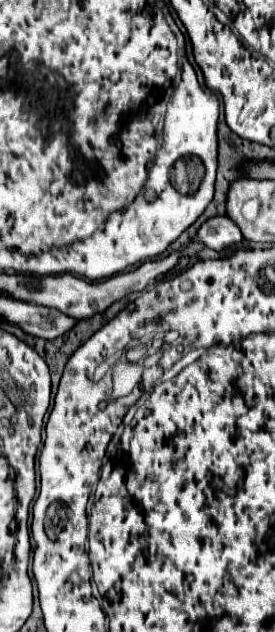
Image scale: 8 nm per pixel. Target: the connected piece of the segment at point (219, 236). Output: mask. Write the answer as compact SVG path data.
M213 217L205 221L197 233L199 241L215 251L223 251L225 247L243 241L239 227L229 217Z

